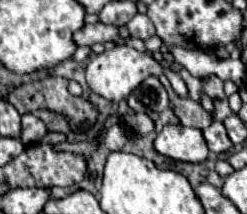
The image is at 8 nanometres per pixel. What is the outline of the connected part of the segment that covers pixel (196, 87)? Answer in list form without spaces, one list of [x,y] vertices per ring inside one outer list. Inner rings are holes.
[[[161,51],[150,54],[164,69],[170,69],[177,73],[185,82],[191,99],[200,103],[200,96],[203,91],[201,79],[193,77],[182,65],[179,65],[178,63],[169,63],[169,61],[165,61]]]

